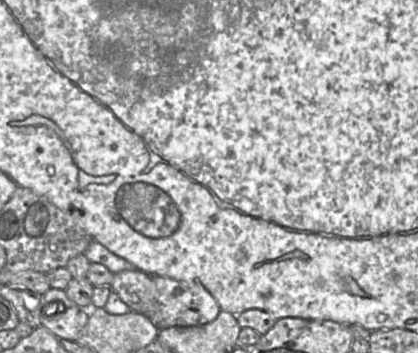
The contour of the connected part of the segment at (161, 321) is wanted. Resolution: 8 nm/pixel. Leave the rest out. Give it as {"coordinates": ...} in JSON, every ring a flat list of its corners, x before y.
{"coordinates":[[161,276,152,278,157,289,157,299,155,312,149,319,159,330,173,326,201,326,215,320,221,312,217,300,198,281,178,281]]}

